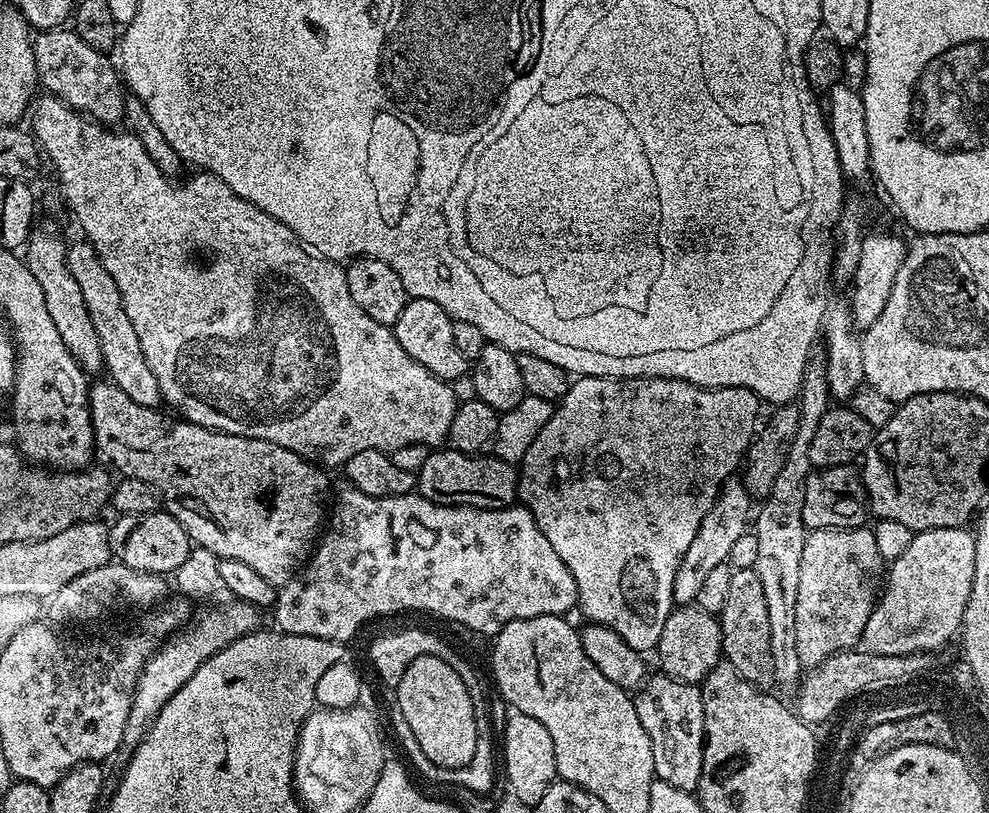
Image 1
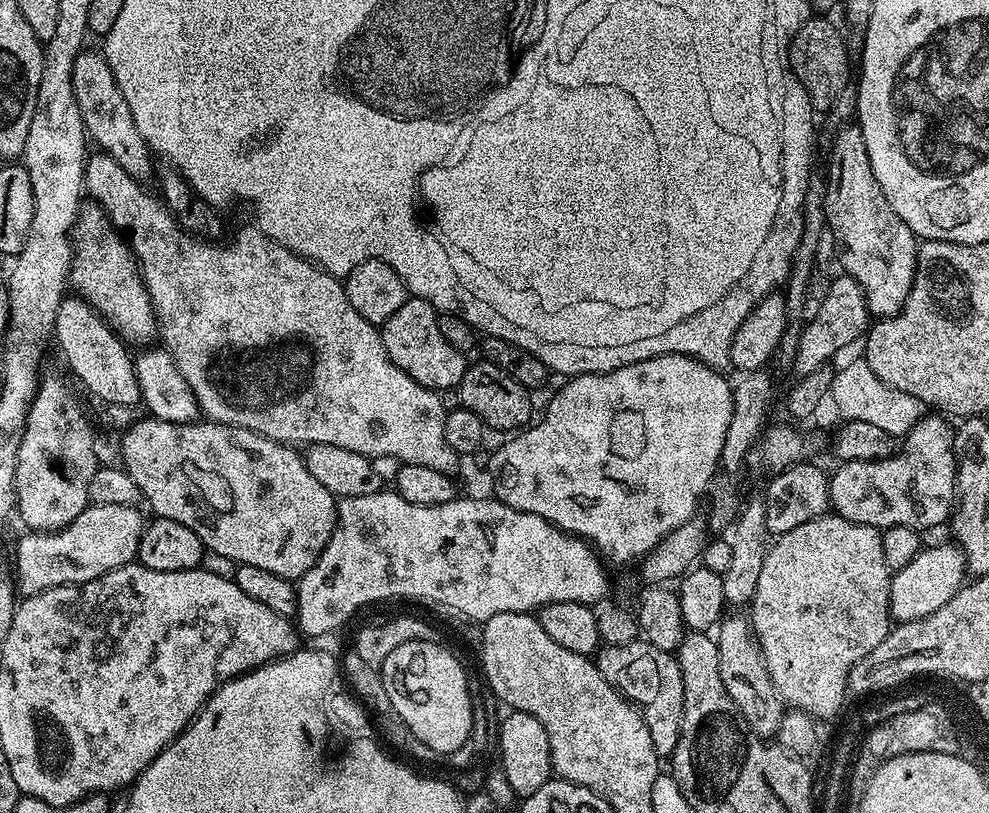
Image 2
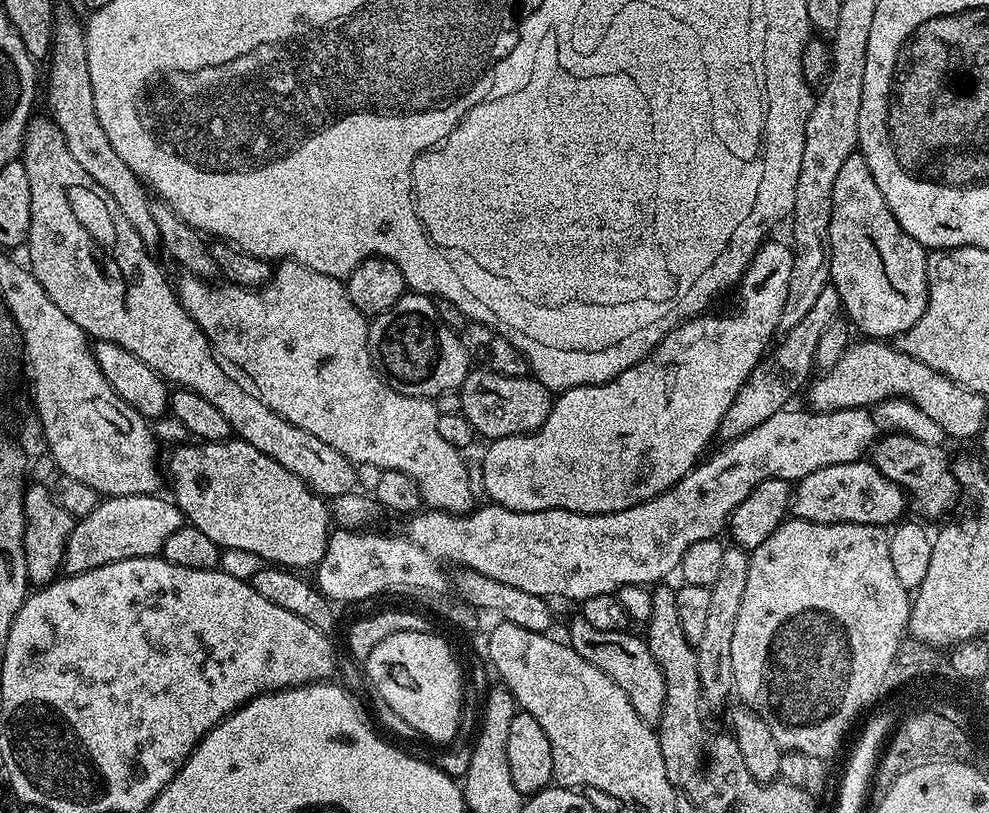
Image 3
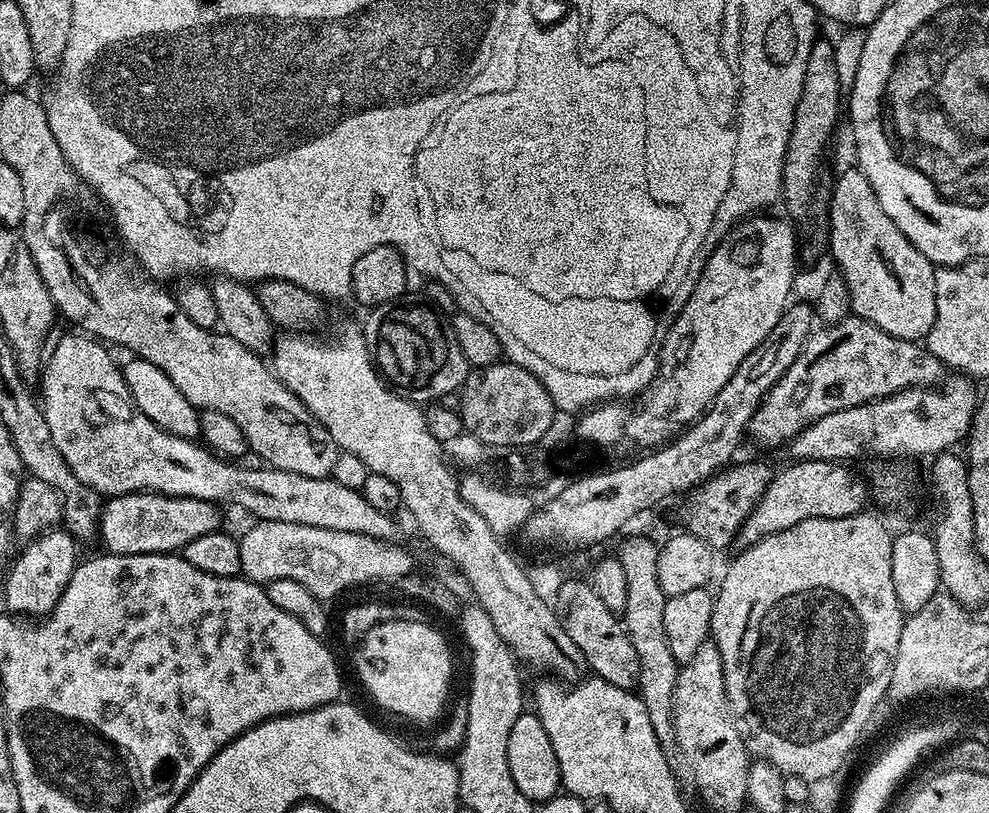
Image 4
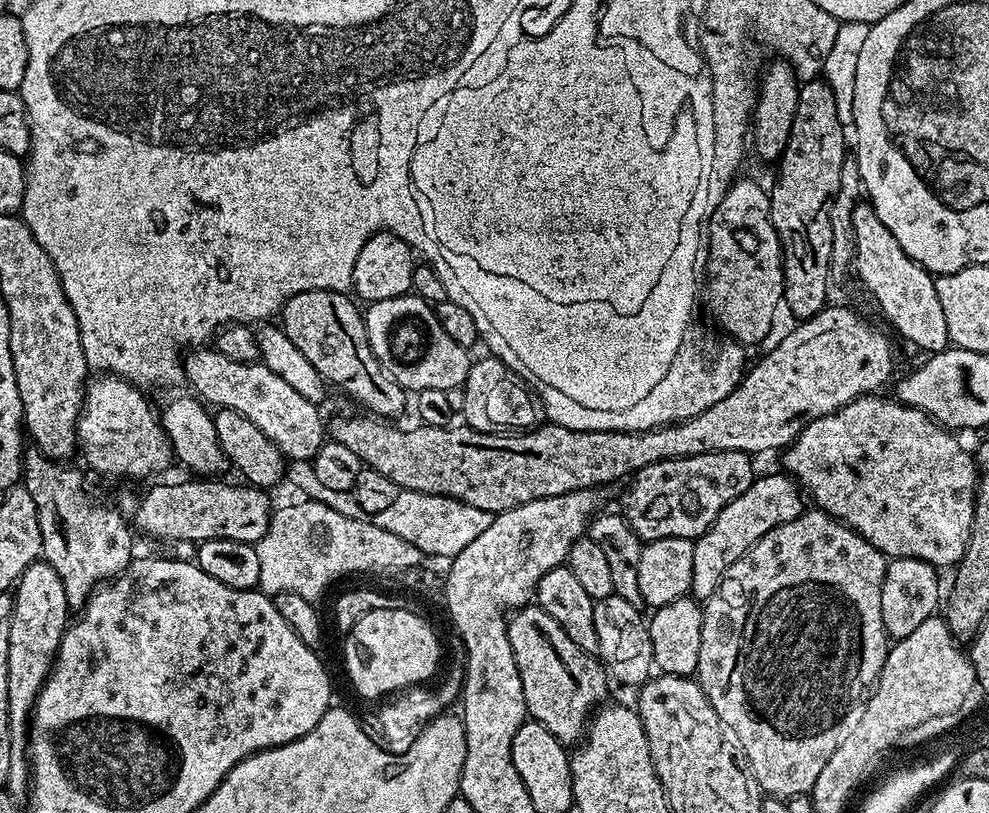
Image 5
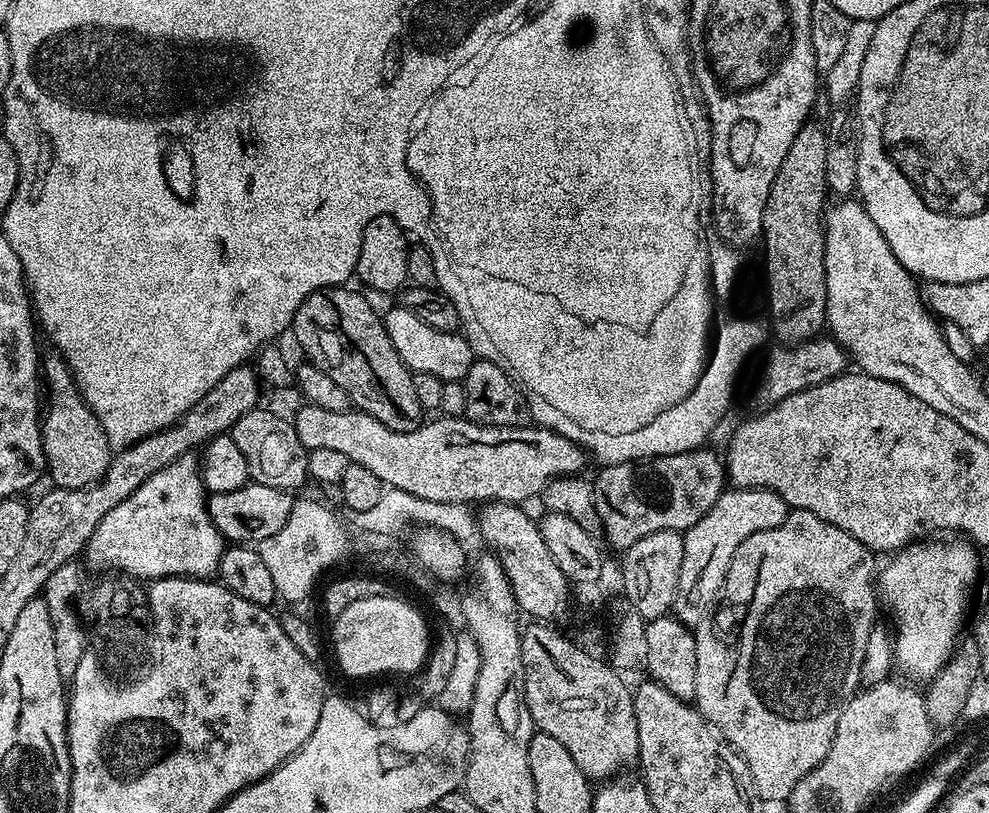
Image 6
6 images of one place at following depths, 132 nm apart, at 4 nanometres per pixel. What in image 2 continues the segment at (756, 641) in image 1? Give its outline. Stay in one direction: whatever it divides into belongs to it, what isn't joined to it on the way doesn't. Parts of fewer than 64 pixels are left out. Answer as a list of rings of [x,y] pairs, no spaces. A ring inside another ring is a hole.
[[[745,615],[729,616],[720,622],[716,630],[716,645],[719,648],[718,668],[722,684],[735,708],[746,718],[752,732],[760,739],[773,739],[786,711],[783,700],[777,694],[766,670],[765,660],[761,656],[760,647],[757,646],[749,619]]]

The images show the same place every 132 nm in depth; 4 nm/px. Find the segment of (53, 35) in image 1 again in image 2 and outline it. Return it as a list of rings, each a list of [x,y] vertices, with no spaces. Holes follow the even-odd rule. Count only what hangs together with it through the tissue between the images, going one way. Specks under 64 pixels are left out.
[[[85,50],[80,52],[74,62],[72,85],[74,86],[74,98],[78,102],[78,110],[82,114],[84,130],[90,137],[91,143],[93,140],[100,147],[97,149],[103,155],[114,158],[114,162],[118,162],[118,166],[122,166],[122,170],[126,170],[126,174],[130,174],[130,178],[141,182],[151,181],[154,176],[154,163],[152,164],[154,153],[142,138],[142,134],[138,134],[138,125],[134,123],[134,114],[130,114],[130,106],[126,106],[126,98],[122,98],[122,90],[118,90],[118,84],[110,70],[108,59],[99,51]]]

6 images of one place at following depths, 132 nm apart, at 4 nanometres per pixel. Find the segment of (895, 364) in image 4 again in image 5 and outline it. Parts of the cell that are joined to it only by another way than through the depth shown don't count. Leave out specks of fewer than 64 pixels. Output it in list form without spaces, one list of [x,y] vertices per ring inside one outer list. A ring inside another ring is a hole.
[[[826,306],[818,314],[814,314],[809,320],[799,321],[756,365],[749,367],[744,375],[740,377],[739,384],[733,387],[730,394],[721,396],[718,402],[714,402],[714,406],[710,406],[702,414],[698,414],[689,420],[682,420],[679,424],[666,424],[663,426],[648,426],[643,430],[635,432],[591,432],[590,430],[566,430],[566,426],[558,426],[557,424],[550,424],[547,422],[541,423],[539,426],[533,427],[531,430],[525,430],[519,434],[497,434],[495,432],[475,432],[470,427],[449,426],[446,428],[439,428],[438,426],[426,426],[420,424],[416,428],[408,428],[403,432],[400,428],[391,428],[391,423],[381,422],[379,419],[371,418],[369,415],[360,414],[364,416],[340,416],[336,421],[329,423],[326,428],[327,435],[334,442],[342,442],[342,446],[347,446],[353,454],[358,454],[361,465],[378,470],[378,474],[386,474],[386,478],[390,478],[390,482],[394,482],[400,489],[408,489],[410,491],[422,491],[430,495],[452,496],[454,499],[460,500],[462,503],[468,503],[470,506],[478,507],[480,510],[486,510],[492,513],[505,512],[514,506],[522,506],[526,502],[534,502],[538,498],[550,498],[558,494],[566,494],[574,490],[582,490],[583,488],[599,489],[600,484],[608,484],[611,480],[623,481],[625,478],[630,478],[638,470],[642,470],[646,466],[650,466],[654,462],[662,462],[663,460],[673,460],[674,458],[686,458],[694,454],[706,454],[707,452],[747,452],[749,454],[757,454],[756,452],[772,452],[783,450],[795,440],[800,431],[803,430],[810,422],[814,422],[818,418],[822,418],[826,414],[836,412],[840,408],[844,408],[852,400],[856,400],[860,396],[866,396],[875,393],[888,379],[891,381],[892,376],[892,348],[888,345],[888,340],[880,332],[875,332],[870,325],[864,320],[859,320],[854,313],[848,308],[832,308],[833,306]]]

